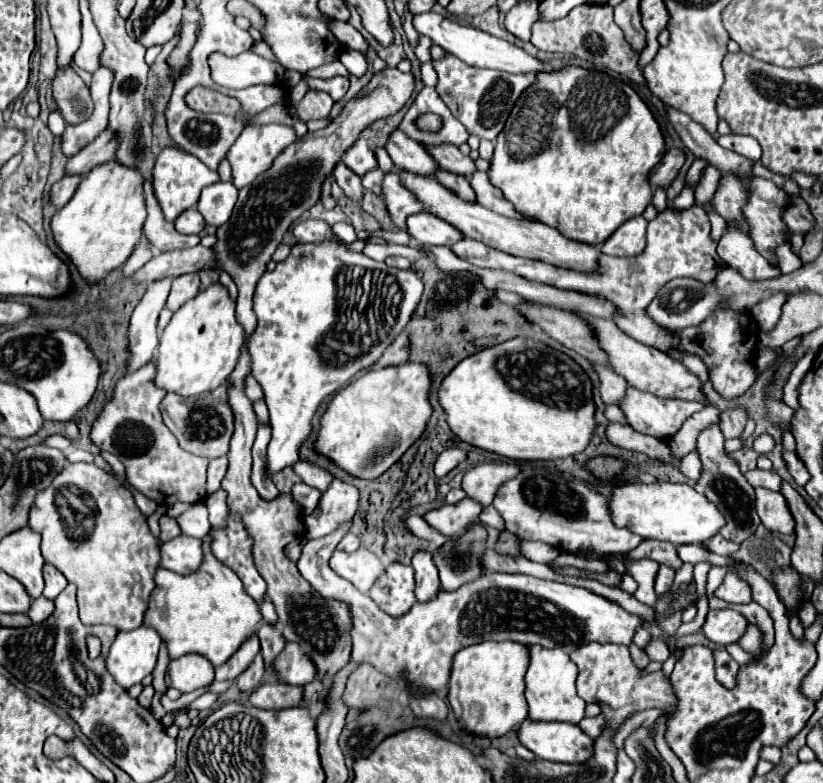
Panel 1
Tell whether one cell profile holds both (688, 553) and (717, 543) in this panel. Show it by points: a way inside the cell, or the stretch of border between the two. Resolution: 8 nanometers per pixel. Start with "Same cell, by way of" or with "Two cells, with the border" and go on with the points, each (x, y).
Two cells, with the border (705, 545), (705, 548), (706, 550), (708, 550), (708, 552), (716, 553), (720, 556), (733, 556)

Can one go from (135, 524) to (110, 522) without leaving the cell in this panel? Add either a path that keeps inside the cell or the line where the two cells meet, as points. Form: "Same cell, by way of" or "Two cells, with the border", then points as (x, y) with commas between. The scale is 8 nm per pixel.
Same cell, by way of (125, 527)

